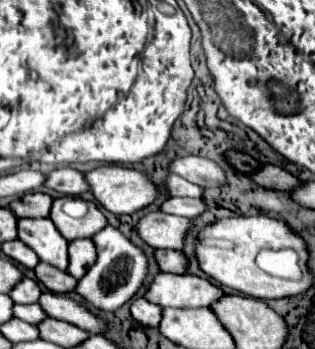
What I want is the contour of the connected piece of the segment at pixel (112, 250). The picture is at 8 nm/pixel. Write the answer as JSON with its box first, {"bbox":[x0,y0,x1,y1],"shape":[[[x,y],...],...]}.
{"bbox":[77,225,147,311],"shape":[[[111,225],[101,229],[101,233],[95,233],[91,237],[91,241],[95,243],[95,249],[97,249],[97,261],[85,273],[85,277],[79,279],[77,293],[95,309],[117,311],[143,285],[143,279],[147,273],[147,257],[119,229],[115,229]]]}

